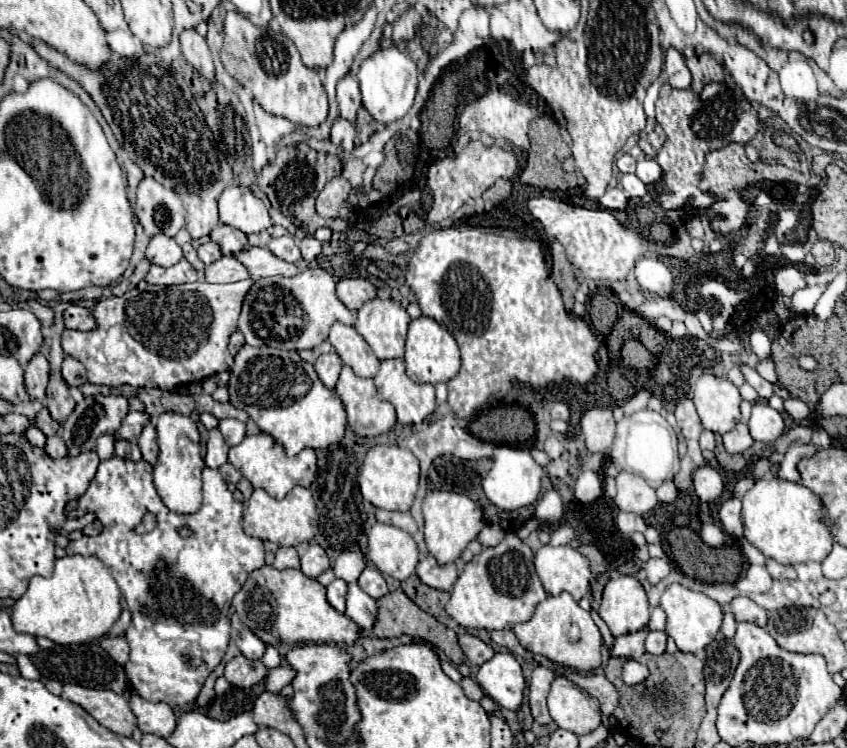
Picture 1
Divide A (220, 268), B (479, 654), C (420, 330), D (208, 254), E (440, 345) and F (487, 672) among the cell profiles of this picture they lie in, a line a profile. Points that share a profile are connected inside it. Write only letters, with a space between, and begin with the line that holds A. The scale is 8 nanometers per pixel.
A
B
C E
D
F

